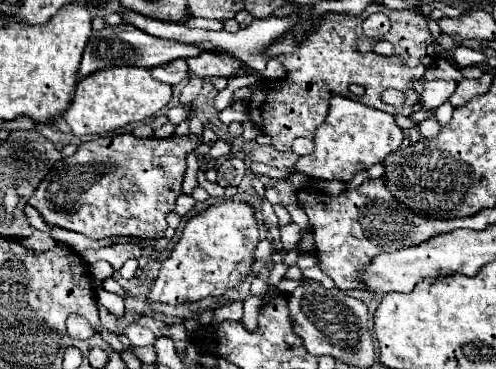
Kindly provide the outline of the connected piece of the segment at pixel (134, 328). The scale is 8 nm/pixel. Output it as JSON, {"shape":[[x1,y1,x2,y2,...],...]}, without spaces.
{"shape":[[129,324,123,328,123,334,131,340,133,346,149,346,149,344,155,344,155,334,145,328,145,326,139,326,139,324]]}

